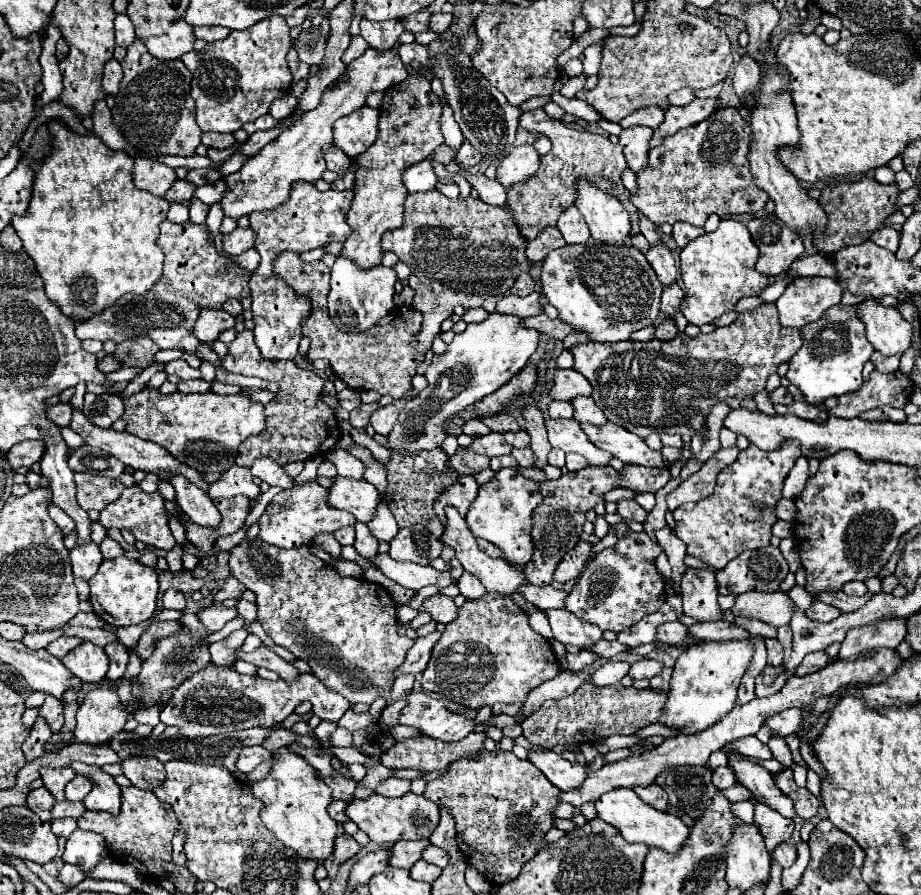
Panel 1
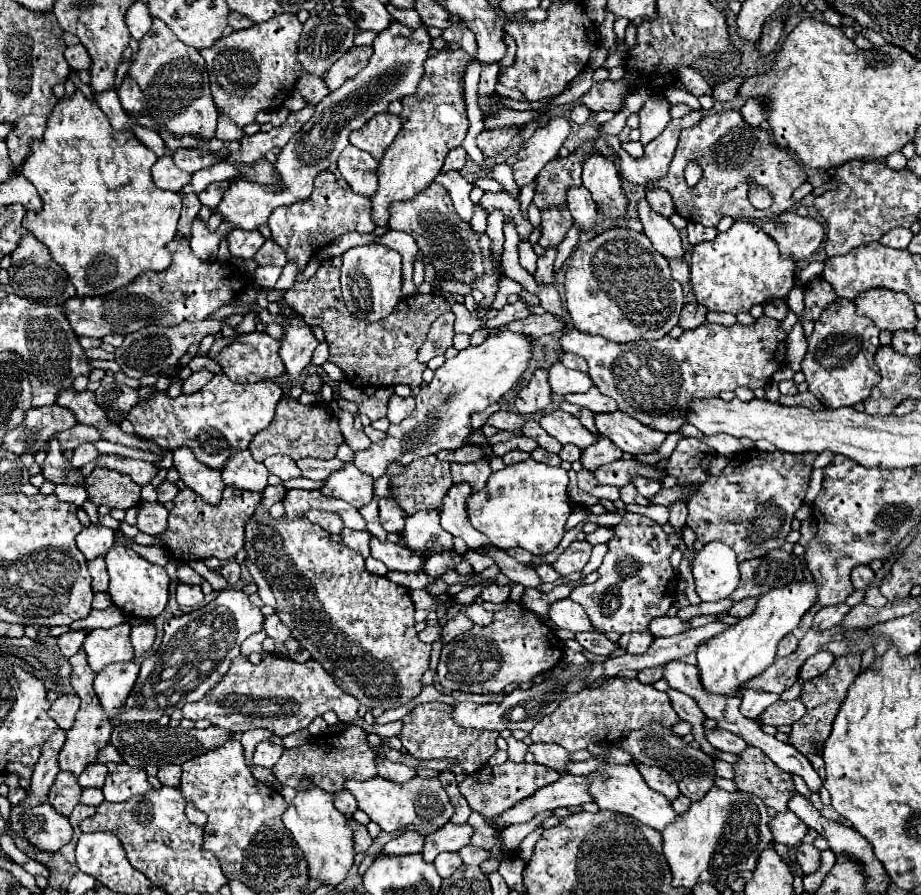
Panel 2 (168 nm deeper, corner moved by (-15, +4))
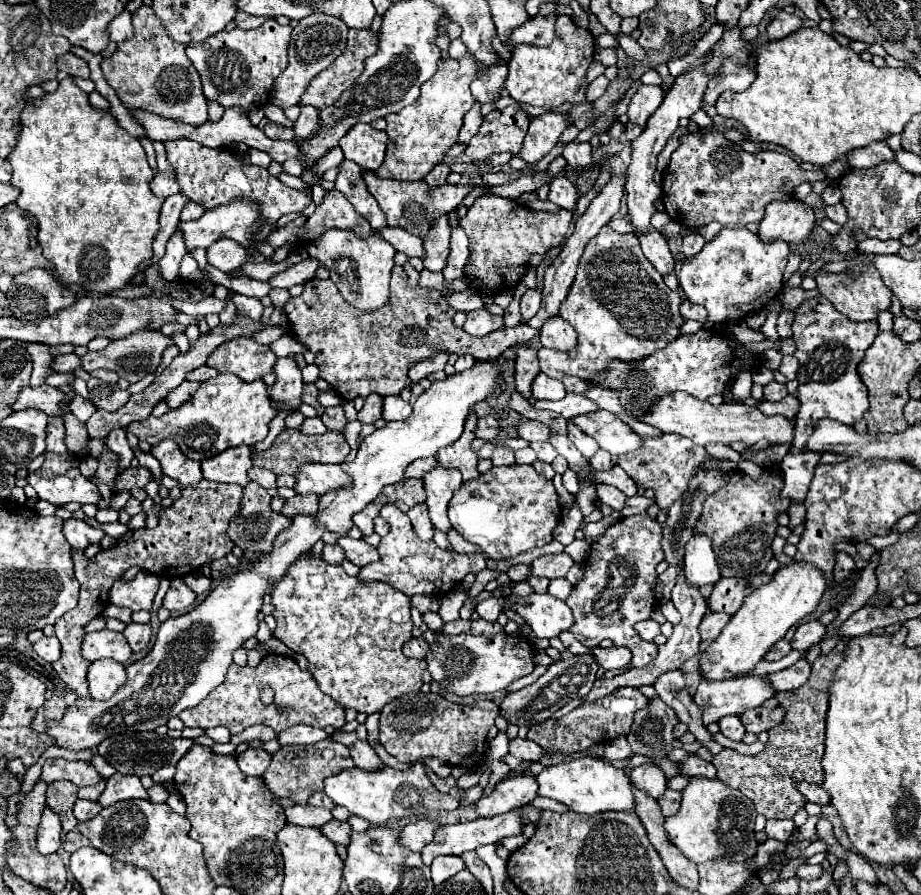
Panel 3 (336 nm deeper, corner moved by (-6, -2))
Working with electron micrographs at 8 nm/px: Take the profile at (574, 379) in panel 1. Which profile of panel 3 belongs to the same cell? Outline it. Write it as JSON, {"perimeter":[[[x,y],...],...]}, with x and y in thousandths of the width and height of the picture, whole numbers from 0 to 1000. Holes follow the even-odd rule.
{"perimeter":[[[590,417],[583,419],[583,423],[579,426],[579,446],[596,446],[596,448],[605,448],[605,446],[611,446],[616,441],[613,432],[609,426],[605,423],[598,423]]]}

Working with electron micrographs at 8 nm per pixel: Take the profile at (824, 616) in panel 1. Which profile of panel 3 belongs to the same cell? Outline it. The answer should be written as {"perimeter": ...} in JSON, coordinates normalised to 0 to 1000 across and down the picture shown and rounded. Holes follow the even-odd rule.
{"perimeter":[[[876,694],[865,701],[861,716],[859,716],[859,723],[876,727],[881,721],[889,718],[894,709],[896,709],[896,698],[891,694]]]}

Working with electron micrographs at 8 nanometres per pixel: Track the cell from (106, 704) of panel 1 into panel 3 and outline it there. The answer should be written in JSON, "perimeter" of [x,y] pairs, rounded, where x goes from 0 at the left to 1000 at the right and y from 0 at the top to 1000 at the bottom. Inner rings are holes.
{"perimeter":[[[121,736],[103,739],[97,745],[94,761],[97,761],[97,774],[101,781],[107,781],[107,783],[121,781],[127,774],[127,770],[138,761],[136,743],[125,741]]]}

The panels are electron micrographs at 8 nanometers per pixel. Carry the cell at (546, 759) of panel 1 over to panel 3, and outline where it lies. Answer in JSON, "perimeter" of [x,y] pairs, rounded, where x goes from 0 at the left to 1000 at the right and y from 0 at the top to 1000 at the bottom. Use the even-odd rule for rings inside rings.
{"perimeter":[[[564,823],[553,828],[553,841],[557,846],[564,846],[564,848],[574,850],[574,853],[585,850],[587,846],[592,846],[592,839],[583,830],[579,830],[574,826],[564,826]]]}

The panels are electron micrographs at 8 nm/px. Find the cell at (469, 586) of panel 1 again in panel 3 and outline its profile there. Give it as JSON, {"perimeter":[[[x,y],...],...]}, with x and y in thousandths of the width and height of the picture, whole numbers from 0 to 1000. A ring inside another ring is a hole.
{"perimeter":[[[529,667],[524,674],[520,674],[516,678],[516,683],[520,685],[520,689],[524,689],[527,694],[540,694],[542,685],[546,683],[546,674],[548,674],[548,667]]]}

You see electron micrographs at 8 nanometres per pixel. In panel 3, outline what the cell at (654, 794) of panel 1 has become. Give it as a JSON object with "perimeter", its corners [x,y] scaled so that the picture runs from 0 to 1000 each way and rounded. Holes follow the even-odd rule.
{"perimeter":[[[700,853],[700,855],[694,855],[694,857],[685,859],[683,868],[685,868],[685,875],[692,882],[700,884],[709,893],[718,893],[720,886],[724,884],[724,870],[720,868],[718,859],[707,855],[707,853]]]}

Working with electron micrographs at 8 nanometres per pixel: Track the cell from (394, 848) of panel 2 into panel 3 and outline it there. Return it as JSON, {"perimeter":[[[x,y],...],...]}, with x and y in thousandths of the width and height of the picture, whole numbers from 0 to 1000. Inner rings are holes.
{"perimeter":[[[457,915],[453,920],[444,920],[435,926],[433,942],[438,942],[438,946],[442,946],[446,951],[457,951],[464,942],[468,942],[474,924],[477,924],[474,917],[464,917],[464,915]]]}

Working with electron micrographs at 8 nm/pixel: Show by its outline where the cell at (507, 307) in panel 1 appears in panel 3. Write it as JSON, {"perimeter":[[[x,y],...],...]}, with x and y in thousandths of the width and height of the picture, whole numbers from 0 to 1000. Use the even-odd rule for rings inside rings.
{"perimeter":[[[518,345],[518,347],[507,350],[507,359],[505,359],[503,368],[509,374],[524,377],[524,374],[537,370],[537,368],[544,368],[544,365],[546,365],[546,354],[544,352],[533,352],[527,345]]]}

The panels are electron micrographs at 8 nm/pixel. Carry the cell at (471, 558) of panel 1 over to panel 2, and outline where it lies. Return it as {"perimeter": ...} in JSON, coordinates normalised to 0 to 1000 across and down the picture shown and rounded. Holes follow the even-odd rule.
{"perimeter":[[[495,540],[486,546],[486,551],[480,558],[480,569],[478,569],[478,587],[493,600],[502,600],[506,609],[515,616],[521,613],[530,607],[530,600],[526,600],[521,593],[517,593],[510,582],[508,573],[504,569],[504,558],[508,555],[512,546],[508,540]]]}

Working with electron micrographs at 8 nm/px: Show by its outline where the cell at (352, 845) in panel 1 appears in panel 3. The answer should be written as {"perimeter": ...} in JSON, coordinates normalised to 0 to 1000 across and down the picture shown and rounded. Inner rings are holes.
{"perimeter":[[[359,915],[357,920],[353,920],[353,922],[349,924],[349,928],[351,928],[351,933],[355,933],[362,942],[375,944],[375,946],[377,946],[377,942],[381,940],[381,931],[383,931],[379,920],[372,920],[372,917],[366,917],[366,915]]]}

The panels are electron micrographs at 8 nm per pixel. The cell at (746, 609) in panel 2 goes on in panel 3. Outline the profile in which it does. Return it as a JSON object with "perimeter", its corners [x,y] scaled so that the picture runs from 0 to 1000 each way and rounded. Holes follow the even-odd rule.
{"perimeter":[[[768,685],[759,698],[759,707],[761,707],[761,714],[768,714],[768,716],[774,716],[783,703],[792,696],[794,687],[785,687],[785,685]]]}

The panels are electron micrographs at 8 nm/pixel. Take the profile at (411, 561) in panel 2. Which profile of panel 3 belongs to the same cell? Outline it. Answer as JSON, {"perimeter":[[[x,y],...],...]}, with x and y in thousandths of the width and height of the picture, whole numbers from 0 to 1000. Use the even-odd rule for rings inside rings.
{"perimeter":[[[370,600],[370,602],[366,604],[366,609],[370,609],[372,616],[375,616],[375,622],[377,622],[381,629],[390,631],[390,634],[412,627],[412,618],[409,618],[409,613],[407,613],[405,609],[401,609],[394,600],[392,600],[392,602]]]}

